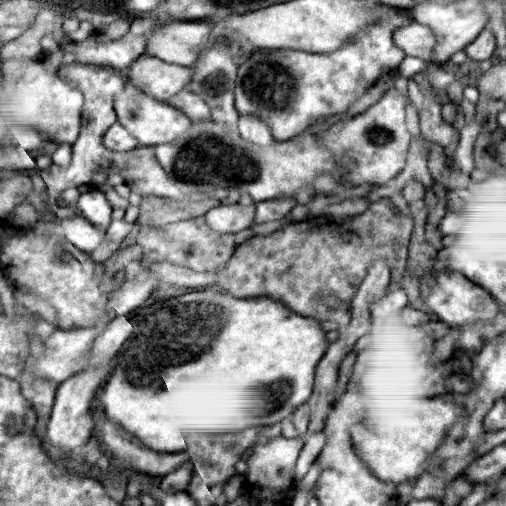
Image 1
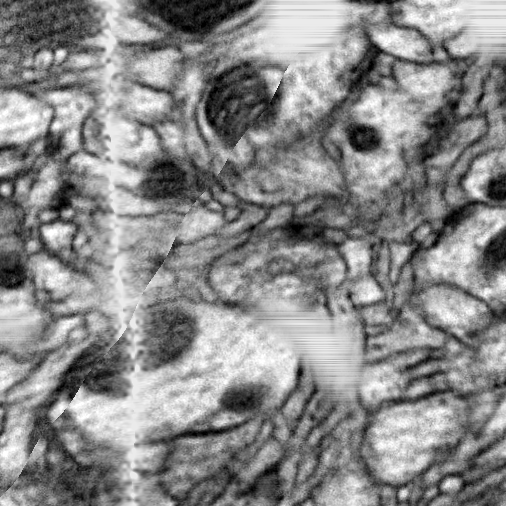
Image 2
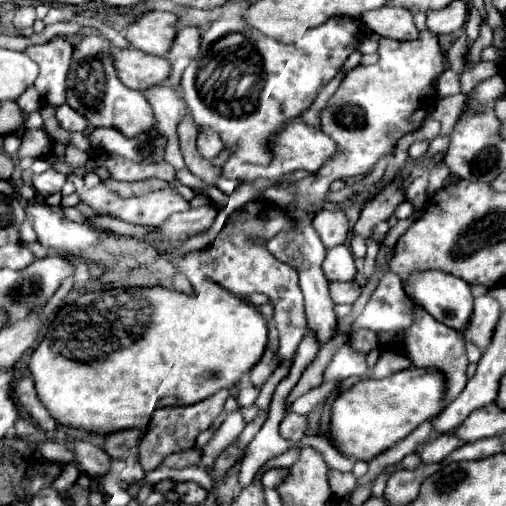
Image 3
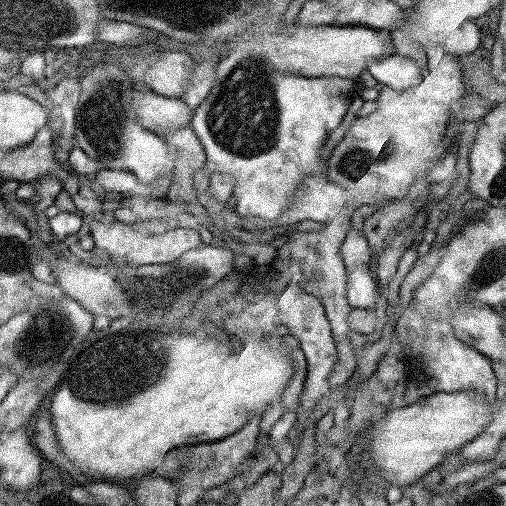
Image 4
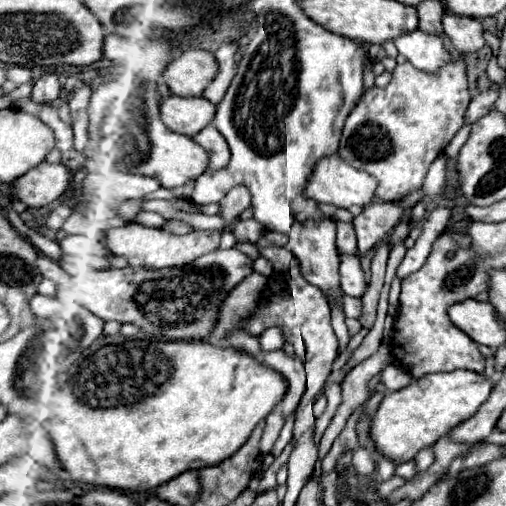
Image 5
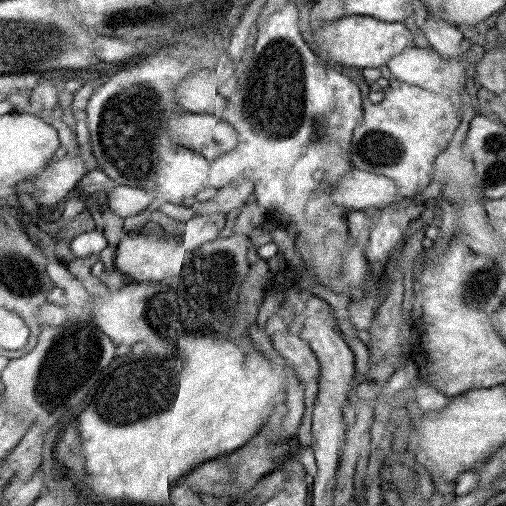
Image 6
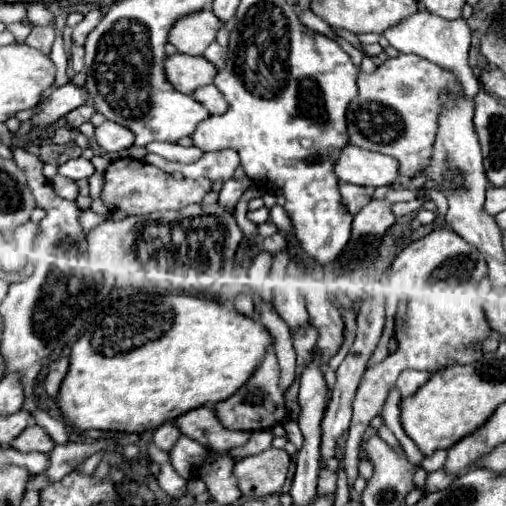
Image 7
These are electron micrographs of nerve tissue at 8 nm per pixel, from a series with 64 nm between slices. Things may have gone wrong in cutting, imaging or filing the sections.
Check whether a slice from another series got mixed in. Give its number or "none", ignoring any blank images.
none

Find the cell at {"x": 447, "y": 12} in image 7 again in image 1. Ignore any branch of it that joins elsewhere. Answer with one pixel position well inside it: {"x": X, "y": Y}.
{"x": 483, "y": 49}

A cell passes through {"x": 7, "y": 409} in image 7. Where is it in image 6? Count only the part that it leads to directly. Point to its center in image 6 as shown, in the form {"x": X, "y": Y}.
{"x": 26, "y": 460}

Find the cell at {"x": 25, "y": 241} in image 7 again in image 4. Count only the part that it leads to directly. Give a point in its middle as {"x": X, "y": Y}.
{"x": 48, "y": 291}

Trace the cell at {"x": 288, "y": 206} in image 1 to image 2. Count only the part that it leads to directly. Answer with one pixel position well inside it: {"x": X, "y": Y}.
{"x": 252, "y": 217}

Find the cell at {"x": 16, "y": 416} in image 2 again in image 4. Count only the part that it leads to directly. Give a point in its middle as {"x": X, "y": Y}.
{"x": 17, "y": 465}

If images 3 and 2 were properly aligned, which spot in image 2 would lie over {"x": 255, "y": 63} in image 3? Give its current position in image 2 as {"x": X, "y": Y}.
{"x": 262, "y": 90}

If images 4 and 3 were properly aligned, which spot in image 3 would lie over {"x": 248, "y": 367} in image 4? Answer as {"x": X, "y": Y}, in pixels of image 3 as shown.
{"x": 220, "y": 333}

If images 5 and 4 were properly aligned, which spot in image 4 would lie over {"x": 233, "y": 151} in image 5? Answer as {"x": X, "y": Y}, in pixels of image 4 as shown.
{"x": 211, "y": 153}

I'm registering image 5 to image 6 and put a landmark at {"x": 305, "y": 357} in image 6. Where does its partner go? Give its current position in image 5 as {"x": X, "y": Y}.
{"x": 296, "y": 368}

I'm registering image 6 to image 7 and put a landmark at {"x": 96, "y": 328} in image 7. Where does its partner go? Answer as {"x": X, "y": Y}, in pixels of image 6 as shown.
{"x": 98, "y": 397}

